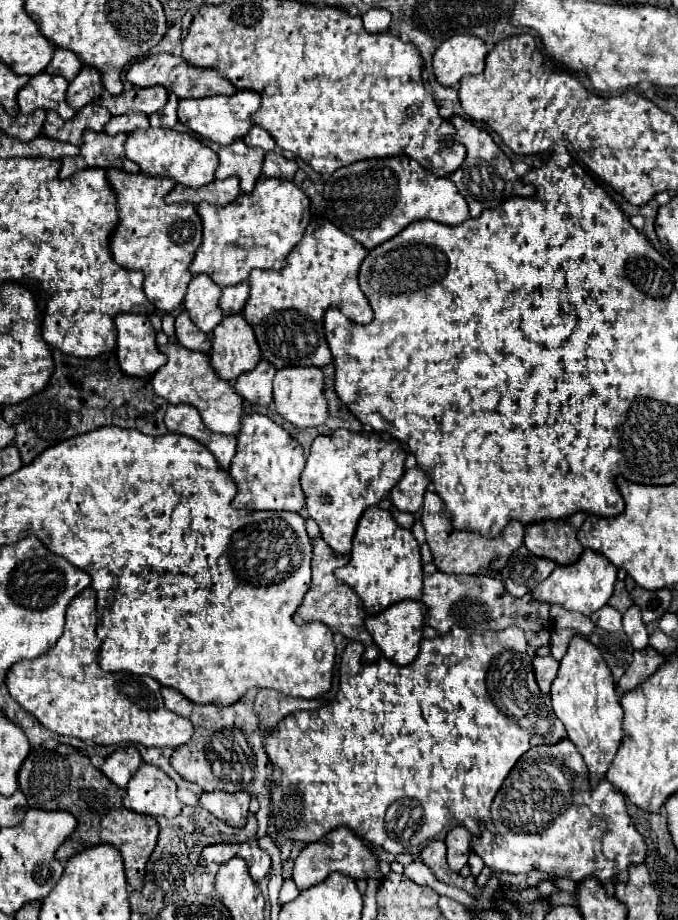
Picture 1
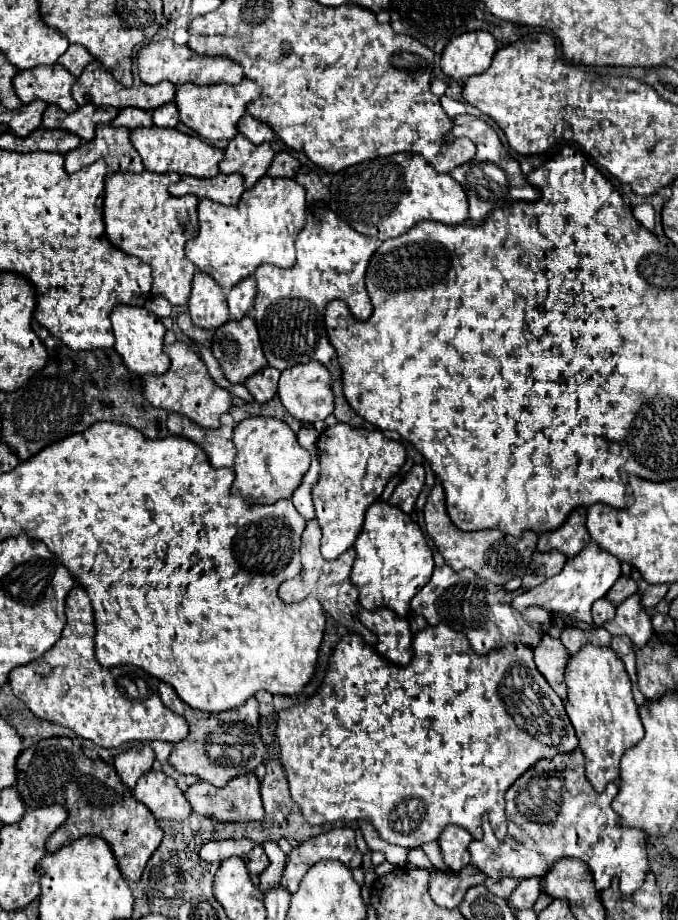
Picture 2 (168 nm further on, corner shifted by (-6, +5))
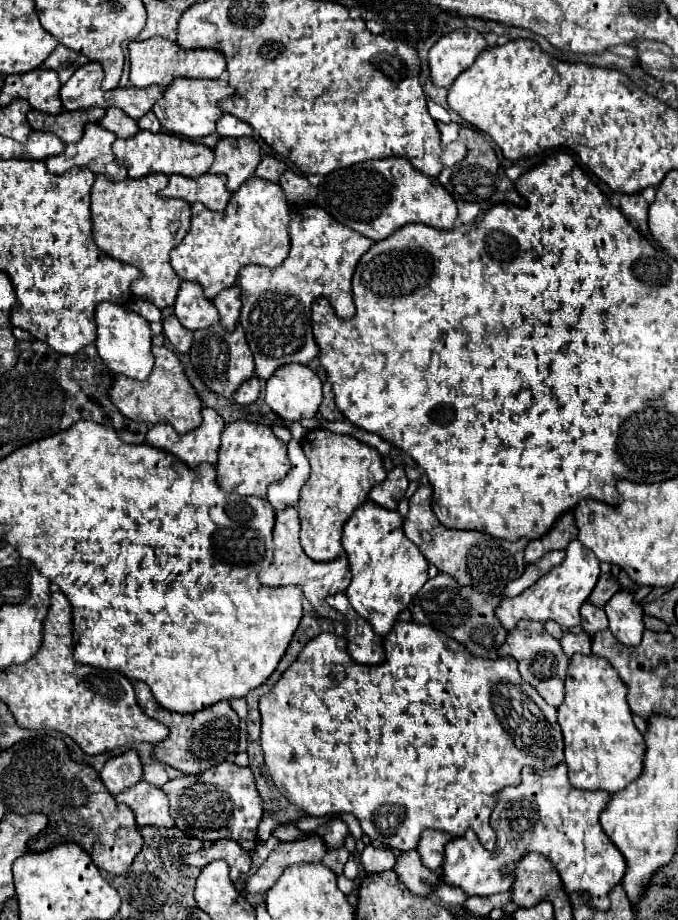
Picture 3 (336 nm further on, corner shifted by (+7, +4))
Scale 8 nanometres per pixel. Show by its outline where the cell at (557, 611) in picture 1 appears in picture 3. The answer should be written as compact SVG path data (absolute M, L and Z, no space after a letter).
M618 591L604 607L610 631L616 635L616 639L624 645L636 645L642 639L644 631L644 611L640 605L634 603L634 597L630 591Z

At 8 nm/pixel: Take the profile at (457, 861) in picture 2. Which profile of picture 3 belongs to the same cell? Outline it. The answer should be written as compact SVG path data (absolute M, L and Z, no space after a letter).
M424 831L420 843L418 843L418 851L422 855L422 863L426 867L430 867L434 873L442 871L444 865L444 847L446 843L454 839L452 835L444 835L444 831Z

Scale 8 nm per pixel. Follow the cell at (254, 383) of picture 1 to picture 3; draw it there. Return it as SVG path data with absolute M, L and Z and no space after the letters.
M250 377L248 381L244 381L238 387L238 391L232 397L240 405L250 405L250 403L254 403L258 399L258 395L260 395L260 379L258 377Z

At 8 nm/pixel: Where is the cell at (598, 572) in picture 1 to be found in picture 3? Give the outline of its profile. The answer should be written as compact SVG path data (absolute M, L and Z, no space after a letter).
M574 539L566 547L566 557L560 565L556 565L552 571L548 571L544 577L540 577L532 587L528 587L522 595L516 597L504 597L500 605L496 607L496 617L500 623L510 631L520 619L530 621L548 621L554 619L562 627L578 627L580 625L580 607L592 593L596 581L600 577L600 561L592 551L582 547L578 539Z

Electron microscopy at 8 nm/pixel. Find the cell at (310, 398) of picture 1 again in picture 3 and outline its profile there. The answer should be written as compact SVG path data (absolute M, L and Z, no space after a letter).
M290 363L274 371L266 381L264 395L266 403L278 417L300 421L316 417L322 403L322 381L310 367Z

